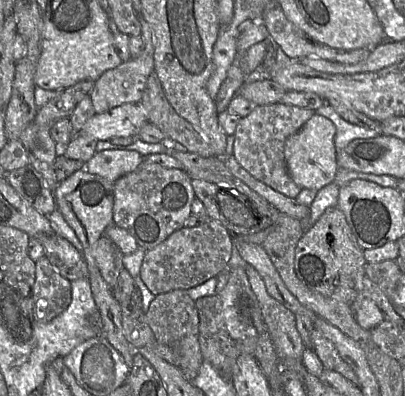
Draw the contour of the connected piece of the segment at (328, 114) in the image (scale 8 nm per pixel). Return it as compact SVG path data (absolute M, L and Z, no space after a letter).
M325 103L315 111L334 123L336 127L334 143L337 152L341 152L353 140L374 138L381 134L378 131L367 129L344 120L328 103Z

